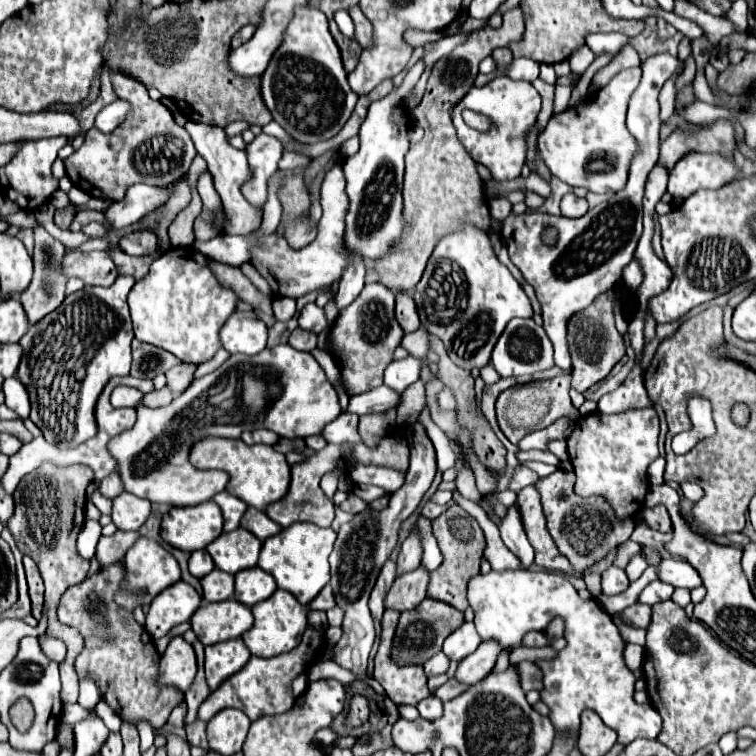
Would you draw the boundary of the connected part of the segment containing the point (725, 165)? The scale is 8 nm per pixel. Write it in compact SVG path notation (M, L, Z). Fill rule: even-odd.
M687 153L681 161L677 161L677 165L671 171L669 177L669 187L667 191L673 197L689 197L691 193L699 191L699 189L719 189L723 185L727 185L731 179L735 179L735 163L725 159L719 153Z

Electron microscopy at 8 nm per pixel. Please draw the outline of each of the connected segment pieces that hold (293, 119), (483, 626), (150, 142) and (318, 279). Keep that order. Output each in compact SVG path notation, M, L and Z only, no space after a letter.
M307 5L295 7L279 49L261 75L261 97L265 107L295 141L315 143L335 137L351 117L359 95L347 83L347 71L333 41L323 11Z
M491 571L487 575L479 575L471 579L471 585L467 589L469 595L469 605L475 611L475 627L477 633L481 635L483 641L497 641L501 649L513 649L523 645L523 637L529 631L547 631L549 623L555 617L561 617L565 621L565 631L563 637L567 641L565 649L557 653L555 659L545 661L539 659L535 665L543 673L543 689L541 689L541 701L549 707L549 719L555 727L557 733L567 733L575 735L579 729L579 715L583 709L593 709L601 721L605 721L607 727L617 731L619 743L629 745L631 741L639 737L653 739L661 731L661 717L651 709L649 705L637 705L633 701L633 685L635 685L635 675L627 669L623 661L623 651L625 651L625 639L619 635L615 623L611 621L609 613L603 611L603 607L595 599L581 599L577 589L571 585L567 575L563 573L553 573L553 571Z
M111 71L111 77L117 97L125 97L133 105L131 117L127 117L127 121L115 129L115 135L123 137L125 149L119 153L113 151L109 147L109 135L99 133L95 127L89 129L85 133L85 143L69 159L65 159L69 179L75 187L83 189L91 197L107 201L121 201L125 197L125 191L135 183L145 183L161 189L173 185L189 171L189 165L197 155L189 133L175 123L171 111L161 101L153 101L147 95L147 89L139 85L139 81L115 71Z
M341 161L335 163L333 169L327 171L323 185L321 185L321 207L323 217L321 225L317 225L317 237L307 247L295 251L287 245L283 237L275 233L263 237L259 245L251 253L251 265L269 281L273 295L279 297L301 297L315 289L325 289L341 279L347 265L351 265L351 255L345 251L343 245L343 213L347 213L347 195L345 195L345 175Z

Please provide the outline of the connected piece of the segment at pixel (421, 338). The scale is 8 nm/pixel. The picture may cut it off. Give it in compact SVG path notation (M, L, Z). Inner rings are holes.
M417 329L413 333L405 333L401 339L401 347L407 349L411 357L423 359L427 355L427 331Z

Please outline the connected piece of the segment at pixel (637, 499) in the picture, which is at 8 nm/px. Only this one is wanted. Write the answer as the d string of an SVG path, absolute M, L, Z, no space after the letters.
M653 407L627 409L615 415L595 411L577 419L571 435L567 437L569 457L577 475L575 493L579 493L581 497L607 497L617 517L631 517L639 513L643 509L643 497L649 489L647 469L659 457L657 437L659 417Z

